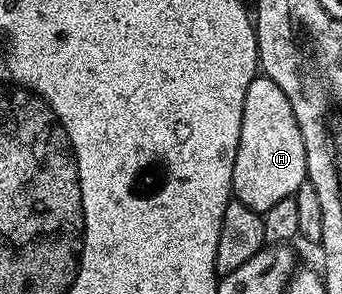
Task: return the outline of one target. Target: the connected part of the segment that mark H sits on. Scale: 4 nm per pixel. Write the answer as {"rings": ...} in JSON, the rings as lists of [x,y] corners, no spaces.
{"rings":[[[257,74],[254,81],[250,81],[250,89],[246,89],[246,105],[242,105],[242,133],[240,134],[240,144],[238,153],[234,157],[234,173],[232,174],[232,193],[235,202],[246,205],[254,211],[261,213],[270,209],[270,205],[278,205],[278,201],[291,199],[295,196],[296,191],[302,186],[308,178],[308,158],[306,157],[306,145],[302,141],[302,129],[298,129],[298,121],[294,117],[294,109],[290,109],[290,101],[274,81],[270,81],[264,74]]]}

